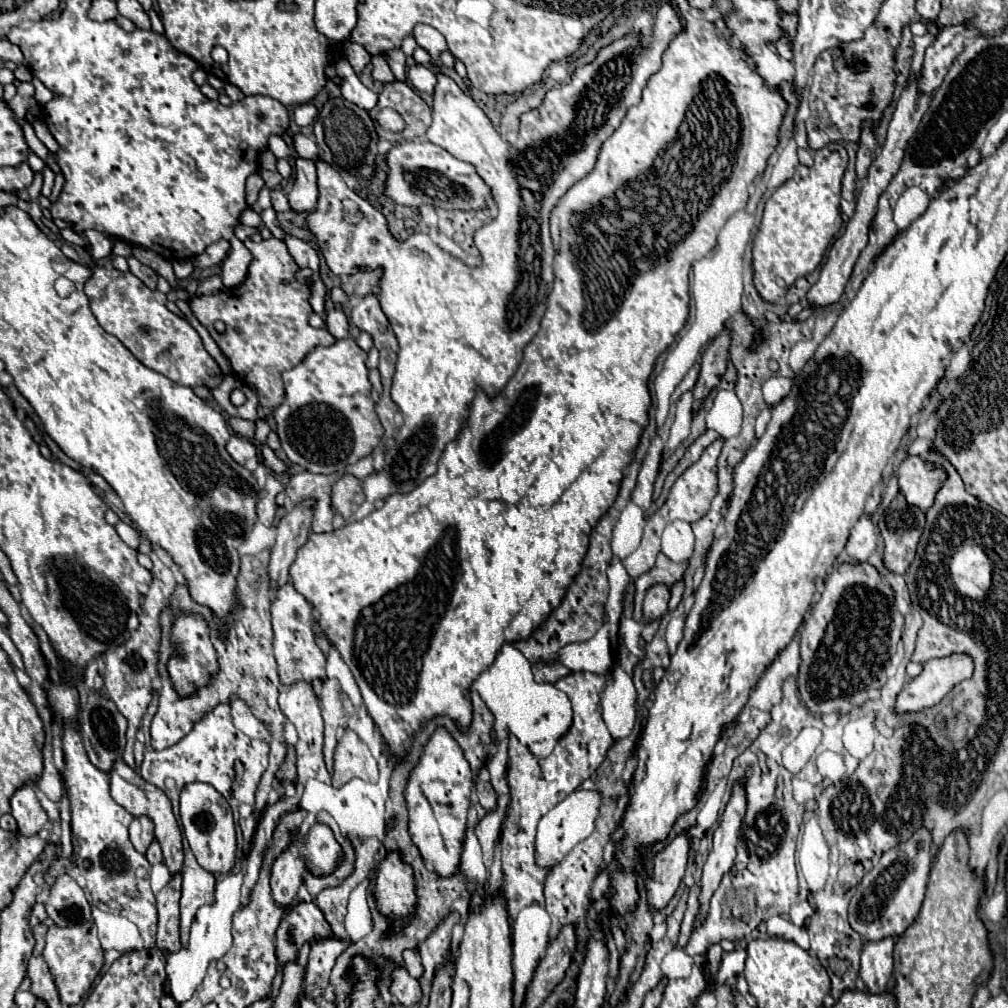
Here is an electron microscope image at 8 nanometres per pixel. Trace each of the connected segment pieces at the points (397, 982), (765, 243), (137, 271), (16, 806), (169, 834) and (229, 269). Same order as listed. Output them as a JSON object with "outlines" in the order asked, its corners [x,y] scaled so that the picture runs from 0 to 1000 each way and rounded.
{"outlines":[[[[390,956],[386,982],[394,990],[394,994],[400,996],[400,998],[408,998],[408,996],[418,992],[416,974],[412,970],[408,970],[406,964],[400,958],[396,958],[396,956]]],[[[822,143],[811,153],[813,161],[807,165],[793,163],[787,175],[759,200],[757,218],[747,238],[747,280],[761,300],[775,300],[791,276],[805,272],[814,262],[820,244],[836,222],[832,200],[834,179],[842,161],[840,151],[834,143]]],[[[128,256],[128,268],[149,286],[149,275],[157,275],[157,273],[144,262],[140,262],[136,256]]],[[[23,778],[11,790],[11,808],[19,817],[19,825],[25,829],[37,827],[47,815],[47,808],[41,802],[31,778]]],[[[114,754],[112,762],[108,764],[108,782],[110,782],[110,790],[116,798],[120,798],[126,806],[130,806],[132,810],[140,810],[140,808],[146,808],[152,817],[154,817],[154,831],[160,835],[160,841],[162,841],[162,855],[166,857],[168,865],[170,867],[176,867],[180,865],[180,859],[182,859],[182,839],[180,839],[180,825],[178,825],[178,819],[176,819],[176,813],[172,810],[172,804],[170,804],[170,796],[166,792],[166,788],[144,776],[140,772],[140,768],[136,768],[134,762],[128,762],[122,754]]],[[[229,252],[229,258],[221,260],[221,282],[223,286],[233,286],[237,284],[243,274],[245,266],[249,262],[249,252]]]]}

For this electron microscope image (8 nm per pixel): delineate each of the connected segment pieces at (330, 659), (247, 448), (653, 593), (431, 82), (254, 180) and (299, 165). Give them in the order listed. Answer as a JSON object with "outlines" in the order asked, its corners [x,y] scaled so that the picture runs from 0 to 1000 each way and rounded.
{"outlines":[[[[328,639],[328,645],[326,645],[326,651],[324,651],[324,671],[326,673],[334,673],[338,683],[348,690],[350,698],[358,698],[358,687],[356,687],[356,681],[348,669],[348,665],[344,663],[344,659],[338,655],[336,647],[332,645],[332,641]]],[[[231,431],[227,440],[225,440],[225,448],[231,452],[233,458],[237,458],[239,462],[253,466],[257,462],[257,452],[255,452],[255,444],[247,435],[235,433]]],[[[650,579],[642,585],[640,599],[638,599],[638,611],[642,617],[656,613],[662,607],[662,597],[666,593],[666,585],[660,579]]],[[[412,63],[412,65],[406,67],[406,81],[408,81],[408,85],[412,89],[430,93],[430,85],[434,83],[434,77],[432,77],[432,71],[430,69]]],[[[249,173],[244,180],[244,201],[245,206],[250,206],[256,197],[256,192],[262,185],[262,179],[256,173]]],[[[293,159],[293,183],[285,192],[291,210],[305,212],[313,206],[315,197],[314,161],[312,159]]]]}

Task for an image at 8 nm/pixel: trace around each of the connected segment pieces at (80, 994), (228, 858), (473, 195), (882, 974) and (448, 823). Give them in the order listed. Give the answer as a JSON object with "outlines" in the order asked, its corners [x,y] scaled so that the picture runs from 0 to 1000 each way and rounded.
{"outlines":[[[[49,915],[49,923],[45,929],[45,954],[55,970],[55,976],[59,980],[59,988],[63,996],[78,996],[90,982],[90,976],[94,968],[102,960],[102,940],[96,931],[96,919],[94,915],[82,915],[76,919],[57,919]]],[[[191,776],[180,786],[180,817],[188,839],[199,861],[211,867],[225,867],[233,857],[233,821],[227,798],[215,784],[201,776]]],[[[398,141],[382,155],[386,173],[380,192],[398,204],[430,204],[439,208],[479,208],[489,194],[471,165],[449,157],[428,141]]],[[[886,929],[858,935],[854,944],[854,970],[866,986],[876,984],[886,970]]],[[[436,720],[420,740],[420,748],[408,764],[402,782],[408,833],[416,841],[422,859],[432,863],[436,869],[449,869],[455,861],[469,780],[471,770],[459,750],[459,744],[453,740],[453,734]]]]}

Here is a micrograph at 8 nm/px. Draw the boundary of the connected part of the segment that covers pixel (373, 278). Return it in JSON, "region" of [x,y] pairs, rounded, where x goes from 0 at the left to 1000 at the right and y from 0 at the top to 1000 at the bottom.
{"region":[[[356,268],[352,272],[346,272],[340,276],[340,288],[348,296],[360,296],[364,292],[374,290],[378,278],[378,268]]]}

